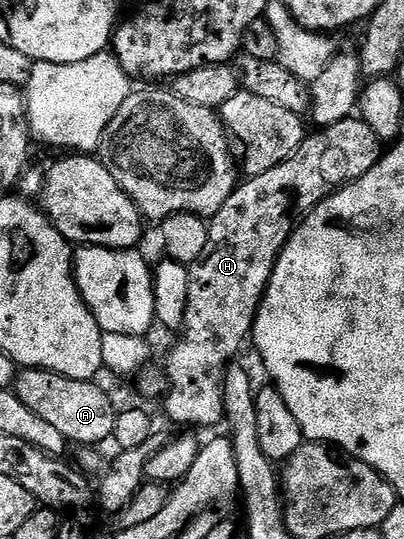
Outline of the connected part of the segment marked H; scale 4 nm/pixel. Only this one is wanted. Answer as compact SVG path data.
M349 117L313 132L313 135L312 132L305 134L304 140L289 159L274 165L274 169L266 169L266 173L245 178L236 186L234 193L230 193L226 205L222 205L222 209L218 209L218 213L207 220L206 249L202 249L199 263L191 264L188 272L186 317L178 335L180 340L173 345L172 352L168 355L167 387L162 399L165 413L174 422L185 423L188 426L185 428L216 427L225 422L224 372L235 360L232 358L243 349L244 342L249 342L272 270L298 224L321 201L330 198L347 183L358 181L358 177L370 173L370 169L378 165L382 154L382 140L376 136L374 129L370 129L370 125L366 125L364 119Z

